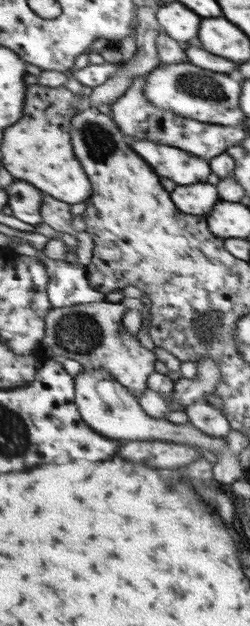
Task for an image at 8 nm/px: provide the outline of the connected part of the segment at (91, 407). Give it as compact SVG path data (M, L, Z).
M82 369L75 377L76 403L82 418L101 435L119 440L120 442L161 440L177 442L178 444L197 445L210 452L222 451L226 446L225 438L211 437L197 429L190 421L184 424L175 424L166 418L157 419L147 415L143 406L127 387L108 369Z

